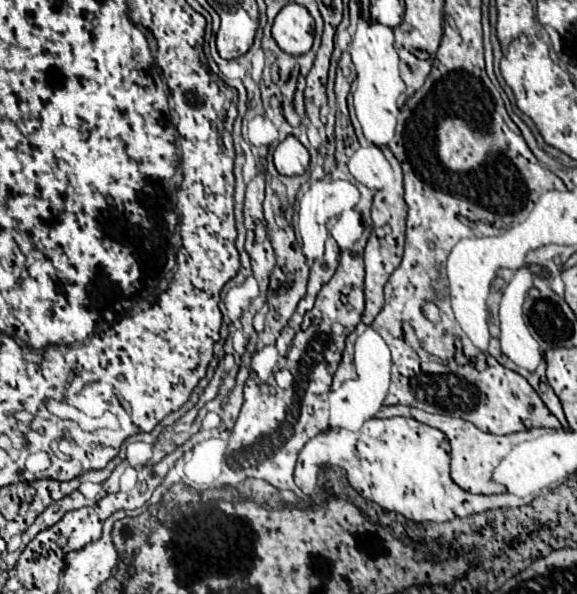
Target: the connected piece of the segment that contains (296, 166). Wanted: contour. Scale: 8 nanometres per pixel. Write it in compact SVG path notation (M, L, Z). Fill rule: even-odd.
M291 135L277 145L273 159L281 175L301 175L309 167L309 151L301 145L297 137Z

